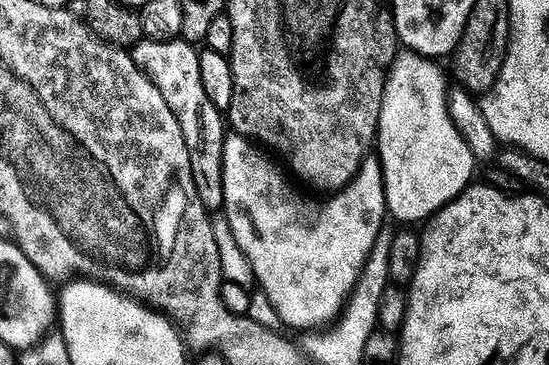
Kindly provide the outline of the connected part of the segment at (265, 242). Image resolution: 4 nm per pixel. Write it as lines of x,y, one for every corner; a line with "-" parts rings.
366,159
356,179
345,190
326,198
326,203
300,195
288,174
281,178
281,195
289,203
269,203
265,195
253,203
237,199
237,215
229,225
278,317
305,333
312,324
332,324
344,312
373,246
387,226
389,206
381,160

